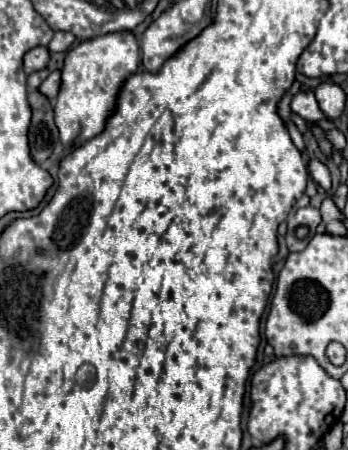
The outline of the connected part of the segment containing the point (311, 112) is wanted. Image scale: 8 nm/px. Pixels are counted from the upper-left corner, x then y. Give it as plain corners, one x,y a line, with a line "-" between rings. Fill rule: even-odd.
301,90
299,94
293,96
291,100
291,110
295,114
299,114
301,118
305,118
307,122
319,122
319,120
325,120
325,114
323,110
319,108
317,104
317,98
311,90

